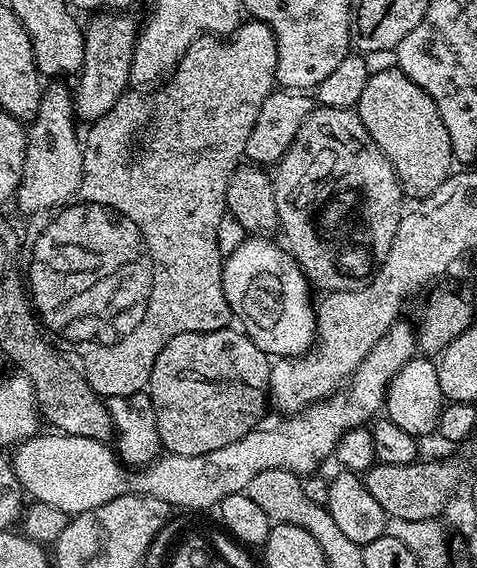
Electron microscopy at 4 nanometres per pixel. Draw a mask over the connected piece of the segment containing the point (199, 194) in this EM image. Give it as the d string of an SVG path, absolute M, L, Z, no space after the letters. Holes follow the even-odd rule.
M241 22L230 38L201 35L188 46L186 53L178 60L172 74L167 76L163 85L149 90L152 91L149 95L143 95L140 92L143 90L140 89L125 91L123 97L114 105L114 109L110 109L110 113L106 113L89 126L92 128L88 131L88 139L86 135L82 143L84 183L76 190L71 202L51 216L53 219L45 225L44 232L37 237L36 244L32 247L32 263L36 268L32 272L30 270L27 272L26 279L30 284L32 306L43 330L48 332L51 338L56 339L59 336L61 339L59 342L71 352L72 361L69 367L72 371L77 373L100 371L98 391L101 396L113 399L144 391L150 381L150 373L154 369L158 353L162 353L162 349L170 340L178 337L178 333L217 331L233 322L234 316L226 301L222 285L224 259L218 249L218 225L221 224L228 209L226 205L228 179L236 168L241 166L246 149L246 137L250 137L250 129L254 129L254 121L258 118L258 109L262 109L262 101L266 101L266 97L270 97L270 93L277 86L277 61L276 38L264 23ZM136 139L148 140L136 147Z

